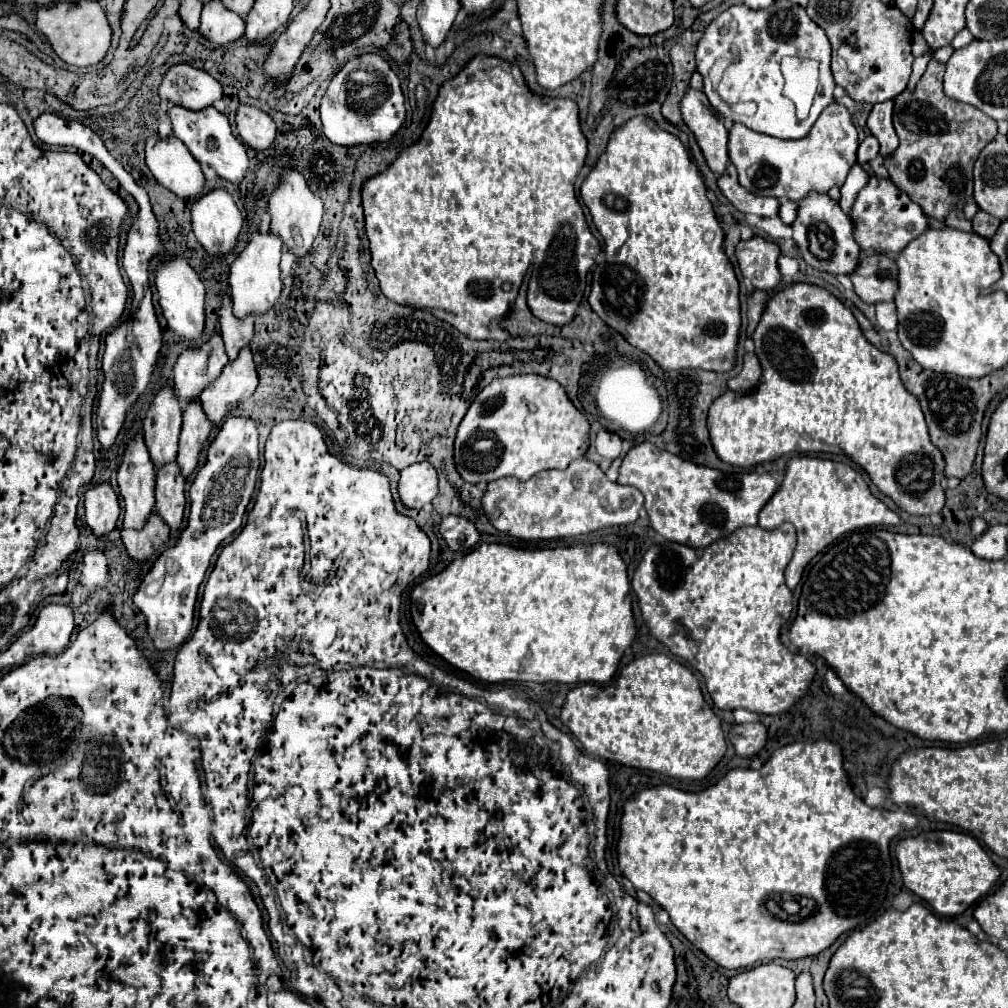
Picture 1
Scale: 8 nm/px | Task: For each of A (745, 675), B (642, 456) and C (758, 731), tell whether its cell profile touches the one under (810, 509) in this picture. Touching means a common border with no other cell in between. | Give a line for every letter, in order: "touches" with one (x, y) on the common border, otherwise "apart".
A: touches (792, 552)
B: touches (766, 503)
C: apart

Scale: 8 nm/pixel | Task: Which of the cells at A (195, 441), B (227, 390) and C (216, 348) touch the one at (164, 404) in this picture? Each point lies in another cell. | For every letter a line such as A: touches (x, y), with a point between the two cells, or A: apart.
A: touches (179, 432)
B: apart
C: touches (176, 393)

